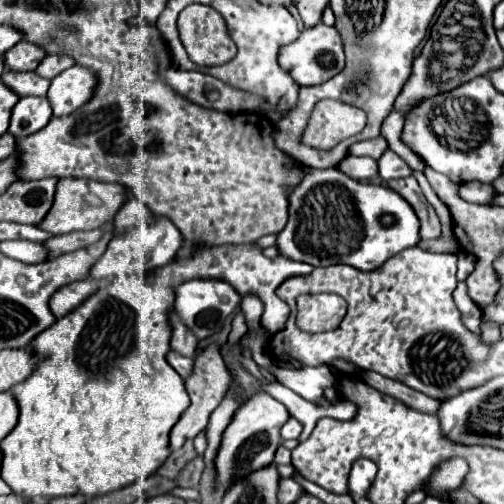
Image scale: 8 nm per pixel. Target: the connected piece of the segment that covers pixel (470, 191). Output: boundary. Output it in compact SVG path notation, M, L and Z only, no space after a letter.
M468 182L460 186L460 196L468 202L488 202L496 196L496 190L490 184L480 184L480 182Z

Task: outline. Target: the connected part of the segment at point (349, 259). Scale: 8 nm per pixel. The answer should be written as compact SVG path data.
M302 164L302 180L296 188L288 190L288 224L278 234L278 250L280 254L306 262L312 266L332 266L332 264L350 264L360 270L374 270L382 266L394 254L416 246L420 236L420 222L412 210L412 206L396 194L386 184L366 184L348 178L338 168L312 168Z

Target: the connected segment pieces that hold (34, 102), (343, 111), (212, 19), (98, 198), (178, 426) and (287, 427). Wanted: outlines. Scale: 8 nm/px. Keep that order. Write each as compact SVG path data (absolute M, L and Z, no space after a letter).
M28 96L20 98L18 104L12 108L12 118L10 118L10 128L8 132L16 136L16 140L26 138L40 128L44 128L52 118L52 108L48 98L38 98L38 96Z
M322 100L316 104L302 140L314 148L330 150L340 140L358 134L364 124L366 116L358 108L336 100Z
M190 4L178 16L178 32L186 52L196 64L226 64L236 56L236 44L228 34L228 26L214 8L208 8L204 4Z
M60 178L54 204L48 216L38 224L38 228L54 236L78 232L78 230L96 230L106 220L110 220L120 210L122 204L124 204L124 186L120 184L108 184L108 182L86 180L86 178Z
M208 346L194 360L194 374L186 378L186 390L192 398L192 404L188 406L188 410L184 410L184 414L180 416L180 420L174 424L174 428L170 432L170 452L182 448L182 444L188 438L194 438L202 428L206 428L210 414L216 410L216 406L222 402L222 398L226 396L226 392L230 388L230 376L222 376L222 370L226 372L226 366L224 366L222 354L218 350L220 350L218 346Z
M288 418L288 422L282 426L282 440L288 438L298 438L302 434L302 424L294 418Z

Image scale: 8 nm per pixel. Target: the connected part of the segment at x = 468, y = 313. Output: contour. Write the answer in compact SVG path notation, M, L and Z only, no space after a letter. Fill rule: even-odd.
M458 282L454 290L454 302L462 314L462 324L476 336L480 336L480 320L482 320L482 310L478 304L474 304L466 292L466 284Z

